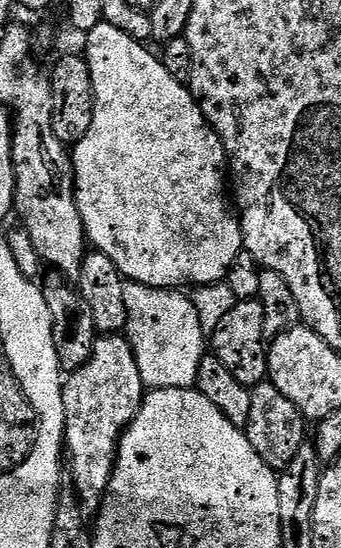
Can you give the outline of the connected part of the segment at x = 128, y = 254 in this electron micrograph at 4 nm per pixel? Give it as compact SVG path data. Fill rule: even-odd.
M101 22L87 32L88 45L84 50L84 58L91 73L94 107L92 123L88 133L78 144L73 146L75 200L78 202L80 217L89 246L95 251L112 257L112 261L120 269L120 273L129 282L143 283L149 287L163 289L182 289L185 283L191 285L221 284L227 278L236 261L236 257L244 249L242 246L242 224L231 200L228 198L228 160L226 150L218 134L210 128L189 86L183 80L172 77L168 69L164 69L161 58L149 51L145 42L137 41L133 36L118 27Z

